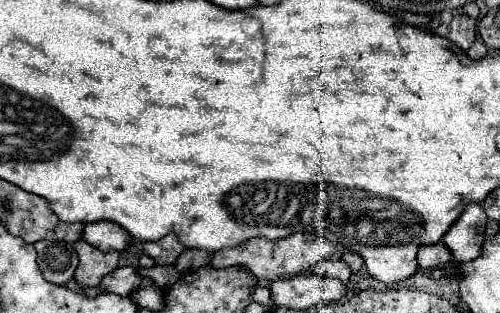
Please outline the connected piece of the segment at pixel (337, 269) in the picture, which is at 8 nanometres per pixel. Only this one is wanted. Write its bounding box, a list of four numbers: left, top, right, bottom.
[314,260,350,284]

